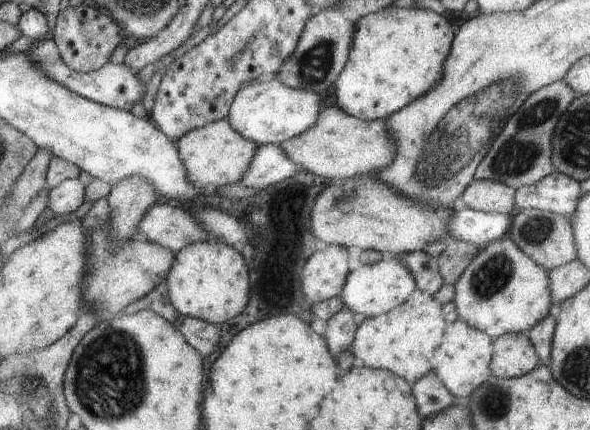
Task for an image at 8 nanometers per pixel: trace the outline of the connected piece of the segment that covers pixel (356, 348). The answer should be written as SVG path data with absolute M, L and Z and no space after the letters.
M414 290L404 303L388 313L359 319L350 350L369 368L393 371L411 384L433 371L432 356L442 343L448 323L442 314L442 304L433 295Z

